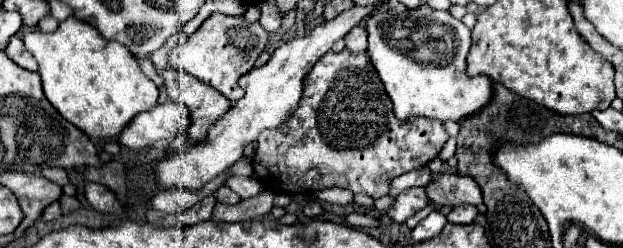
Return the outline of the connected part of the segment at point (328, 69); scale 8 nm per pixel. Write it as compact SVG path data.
M349 50L327 52L317 60L303 82L303 98L295 114L285 122L289 130L265 130L259 140L259 156L253 158L253 170L265 190L275 194L309 194L325 188L347 188L353 194L367 194L371 198L381 198L389 194L389 184L393 178L421 168L431 162L443 144L447 142L447 132L441 122L413 118L397 120L393 116L393 106L383 90L383 84L373 70L367 54L351 54Z

